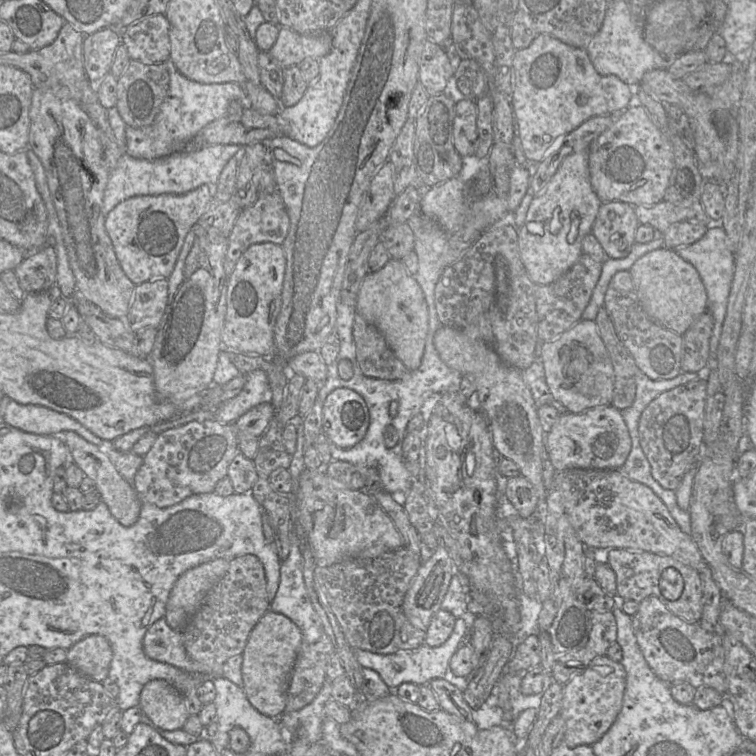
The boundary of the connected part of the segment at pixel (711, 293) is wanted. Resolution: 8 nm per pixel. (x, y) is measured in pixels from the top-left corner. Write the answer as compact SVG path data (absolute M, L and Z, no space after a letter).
M723 227L708 228L698 241L685 246L677 246L673 250L684 260L692 264L698 271L707 293L707 310L711 313L714 326L710 338L710 363L716 355L723 323L726 316L728 298L735 271L735 254L730 250L730 240Z

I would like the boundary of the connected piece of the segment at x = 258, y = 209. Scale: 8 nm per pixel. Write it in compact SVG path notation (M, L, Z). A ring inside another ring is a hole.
M278 191L259 194L252 206L241 210L228 236L228 248L224 259L224 270L227 277L232 273L238 259L249 246L263 242L281 245L288 234L289 226L290 219Z

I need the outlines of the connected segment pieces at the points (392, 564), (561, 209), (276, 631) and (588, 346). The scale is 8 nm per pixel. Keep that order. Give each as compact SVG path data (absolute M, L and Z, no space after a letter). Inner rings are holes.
M400 547L377 557L316 566L316 581L353 650L389 655L416 649L424 643L426 632L413 626L402 609L404 596L421 563L419 556Z
M588 149L567 155L544 189L533 196L525 216L524 223L543 223L543 235L530 233L524 224L517 230L520 257L533 283L550 284L575 264L583 253L583 238L592 232L592 225L601 203L590 181ZM573 211L579 213L580 224L576 239L570 244L567 242L567 235L571 227L570 214Z
M270 609L251 631L242 653L242 688L250 704L261 714L276 718L284 712L291 673L301 643L302 634L298 626Z
M581 319L551 341L542 342L539 360L553 398L570 413L581 413L610 405L613 399L614 371L607 349L594 320Z

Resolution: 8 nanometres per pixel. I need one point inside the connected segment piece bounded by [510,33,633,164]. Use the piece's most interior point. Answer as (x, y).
(556, 88)

